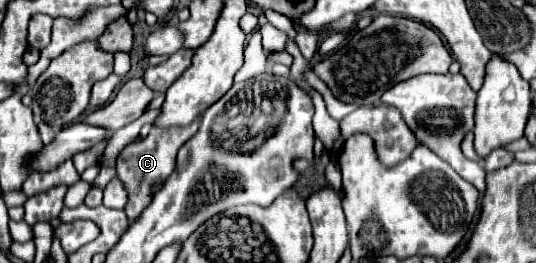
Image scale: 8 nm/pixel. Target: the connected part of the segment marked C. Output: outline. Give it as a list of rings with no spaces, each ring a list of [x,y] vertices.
[[[200,118],[194,120],[188,126],[182,128],[168,128],[168,130],[160,130],[160,128],[152,128],[150,134],[142,140],[142,142],[132,142],[128,144],[116,158],[116,170],[118,170],[118,178],[124,182],[126,190],[128,190],[128,204],[126,204],[126,214],[130,218],[130,222],[134,222],[142,210],[146,210],[146,206],[152,202],[154,194],[152,188],[160,182],[164,182],[176,168],[176,154],[180,150],[180,146],[184,142],[188,142],[196,130],[200,126]]]

